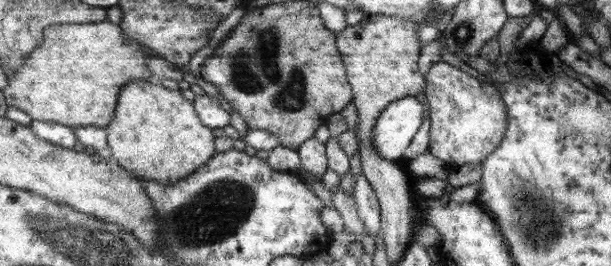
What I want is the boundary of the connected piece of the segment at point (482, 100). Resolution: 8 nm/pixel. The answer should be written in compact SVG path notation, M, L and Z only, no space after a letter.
M445 61L434 63L424 80L424 94L431 107L428 152L449 170L466 164L482 164L504 140L508 128L508 110L497 87L477 80Z

